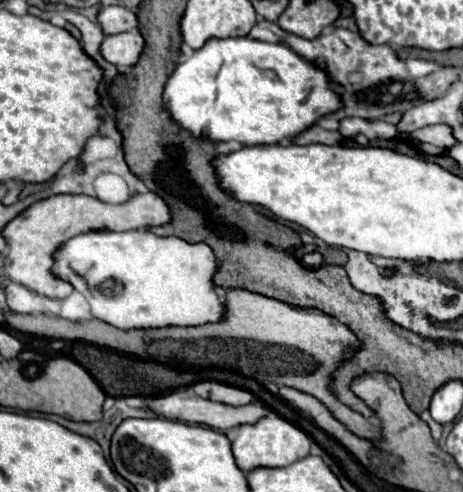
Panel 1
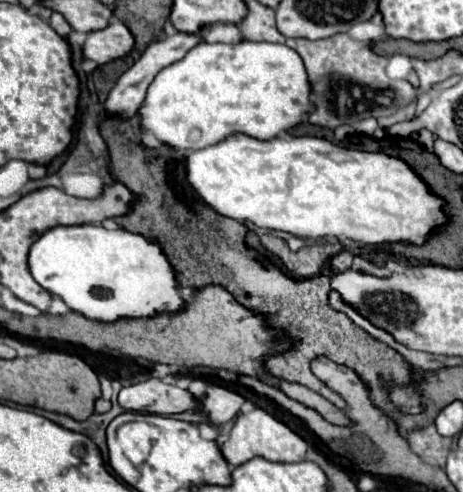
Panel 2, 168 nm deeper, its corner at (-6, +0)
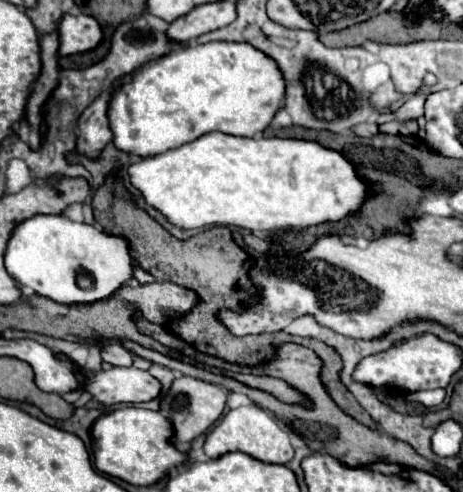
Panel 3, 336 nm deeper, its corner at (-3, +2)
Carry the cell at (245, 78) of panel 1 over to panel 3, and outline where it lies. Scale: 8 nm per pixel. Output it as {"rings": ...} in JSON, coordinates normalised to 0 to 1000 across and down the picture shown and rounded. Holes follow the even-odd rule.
{"rings":[[[464,83],[443,91],[404,91],[400,100],[369,104],[348,124],[326,124],[283,152],[283,165],[266,165],[261,181],[244,193],[235,217],[240,266],[248,295],[261,307],[292,315],[339,315],[400,291],[430,283],[443,270],[477,266],[495,274],[551,278],[568,270],[616,205],[616,157],[603,128],[577,108],[538,87]]]}

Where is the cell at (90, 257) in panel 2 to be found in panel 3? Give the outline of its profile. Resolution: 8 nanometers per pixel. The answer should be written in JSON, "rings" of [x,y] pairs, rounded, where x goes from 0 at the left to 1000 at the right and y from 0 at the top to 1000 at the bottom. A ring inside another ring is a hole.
{"rings":[[[76,437],[41,461],[32,461],[11,518],[11,543],[24,551],[24,563],[54,583],[67,583],[76,596],[106,604],[140,620],[192,620],[222,608],[235,608],[257,591],[274,571],[287,567],[287,543],[296,530],[283,518],[279,490],[257,478],[235,478],[205,457],[149,449],[140,437]]]}

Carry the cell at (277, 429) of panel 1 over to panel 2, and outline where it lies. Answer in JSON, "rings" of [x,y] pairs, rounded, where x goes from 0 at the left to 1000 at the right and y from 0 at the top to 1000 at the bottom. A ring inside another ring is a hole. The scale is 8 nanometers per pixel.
{"rings":[[[544,831],[510,848],[505,868],[497,872],[497,888],[475,904],[475,917],[492,945],[514,949],[544,929],[570,929],[579,937],[600,937],[600,941],[644,941],[657,933],[661,909],[665,909],[661,896],[648,884],[639,884],[631,872],[622,872],[613,860],[596,856],[570,831]]]}

